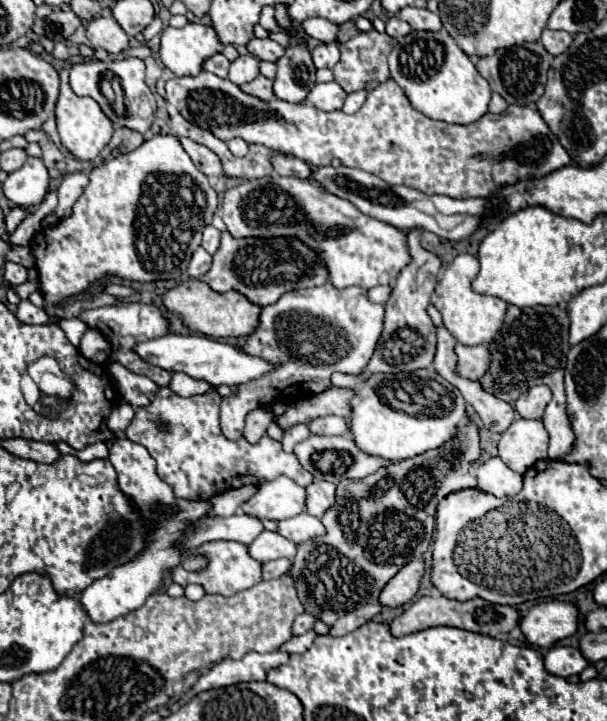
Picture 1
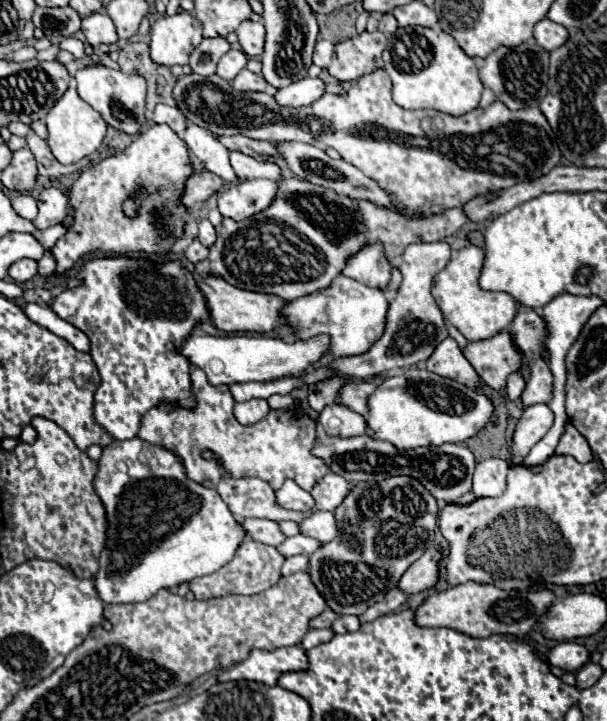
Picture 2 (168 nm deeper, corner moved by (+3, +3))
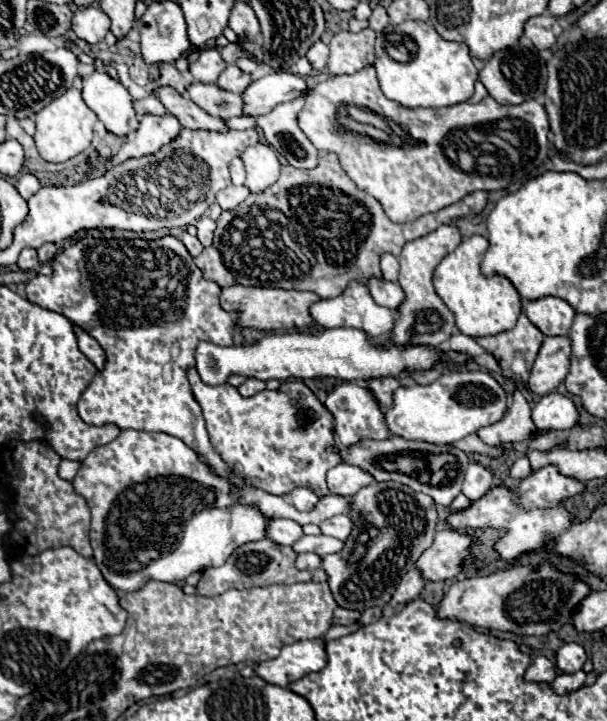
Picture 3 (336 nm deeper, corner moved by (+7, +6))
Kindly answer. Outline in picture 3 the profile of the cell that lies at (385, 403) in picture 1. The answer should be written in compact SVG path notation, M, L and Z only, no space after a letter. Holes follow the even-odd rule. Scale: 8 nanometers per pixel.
M444 370L430 386L402 386L394 392L394 406L386 412L392 434L406 440L452 444L484 426L498 422L506 412L508 394L488 372Z

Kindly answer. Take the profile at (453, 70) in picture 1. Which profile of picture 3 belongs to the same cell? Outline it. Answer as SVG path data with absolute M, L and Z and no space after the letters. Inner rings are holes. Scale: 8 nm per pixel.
M408 20L400 26L388 26L376 38L374 68L384 96L408 108L418 108L418 106L442 108L442 106L466 102L474 94L474 82L478 80L478 72L468 54L468 46L462 42L444 40L428 22L420 22L420 20ZM388 34L400 34L404 38L410 38L416 44L416 52L406 52L410 54L406 60L394 58L388 52L388 48L400 48L402 42L390 40Z

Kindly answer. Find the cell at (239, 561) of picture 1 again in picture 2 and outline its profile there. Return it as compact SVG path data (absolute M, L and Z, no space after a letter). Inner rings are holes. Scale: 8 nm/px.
M244 539L244 543L240 543L230 563L226 563L220 571L212 575L204 575L204 577L196 577L188 581L188 585L190 585L190 591L196 595L196 599L212 599L212 597L228 595L228 593L254 595L272 587L280 579L280 565L282 565L282 555L276 551L276 547L256 543L252 539Z

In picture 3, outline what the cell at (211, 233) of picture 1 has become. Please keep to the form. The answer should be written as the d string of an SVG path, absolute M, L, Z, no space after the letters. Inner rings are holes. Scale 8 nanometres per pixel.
M202 216L196 224L198 228L198 240L202 242L202 246L208 246L212 244L212 236L214 236L214 230L216 230L216 222L208 216Z

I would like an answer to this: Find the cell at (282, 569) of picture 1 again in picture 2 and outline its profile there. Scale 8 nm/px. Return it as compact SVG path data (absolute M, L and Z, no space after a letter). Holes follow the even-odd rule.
M294 555L294 557L288 557L280 569L282 575L292 575L296 571L304 571L308 565L308 557L306 555Z

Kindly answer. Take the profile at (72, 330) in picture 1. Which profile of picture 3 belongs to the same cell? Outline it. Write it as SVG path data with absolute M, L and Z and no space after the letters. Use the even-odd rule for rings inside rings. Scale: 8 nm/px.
M74 326L74 332L76 332L76 336L78 336L78 346L80 346L82 354L84 354L98 370L102 370L104 364L106 364L106 354L104 354L104 350L100 348L100 344L98 344L92 336L88 336L82 328L78 328L78 326Z

